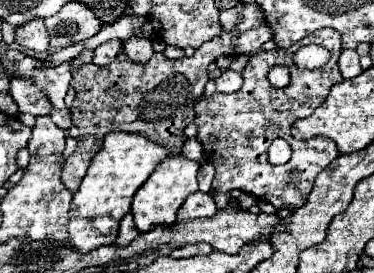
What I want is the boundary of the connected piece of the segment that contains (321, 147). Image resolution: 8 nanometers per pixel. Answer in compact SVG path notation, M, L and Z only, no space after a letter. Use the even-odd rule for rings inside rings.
M318 29L312 35L304 37L302 41L294 43L290 49L274 49L274 51L258 51L250 57L248 65L242 71L244 85L236 93L212 93L210 97L202 95L196 101L196 117L194 123L198 125L196 139L202 143L206 157L216 167L216 177L212 181L214 193L230 193L232 189L240 189L244 193L254 195L260 201L272 203L276 209L298 209L306 203L310 189L314 185L316 175L330 165L340 153L334 141L326 137L298 141L290 135L290 125L298 117L306 117L314 113L316 107L328 97L332 85L342 83L344 77L338 69L340 57L340 33L336 29ZM308 43L324 45L332 51L330 61L320 69L298 69L292 61L294 51ZM272 65L286 65L290 69L292 81L288 87L278 89L272 87L266 79L266 73ZM282 137L292 145L292 159L286 165L270 165L268 161L268 147L270 143Z

